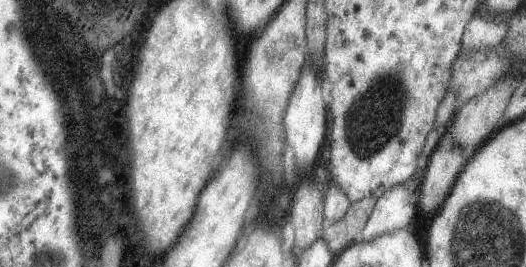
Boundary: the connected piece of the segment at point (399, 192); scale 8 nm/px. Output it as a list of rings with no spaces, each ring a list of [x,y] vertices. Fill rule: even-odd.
[[[396,185],[388,189],[376,201],[375,207],[365,224],[362,241],[377,239],[385,233],[403,229],[411,223],[417,213],[420,192]]]

